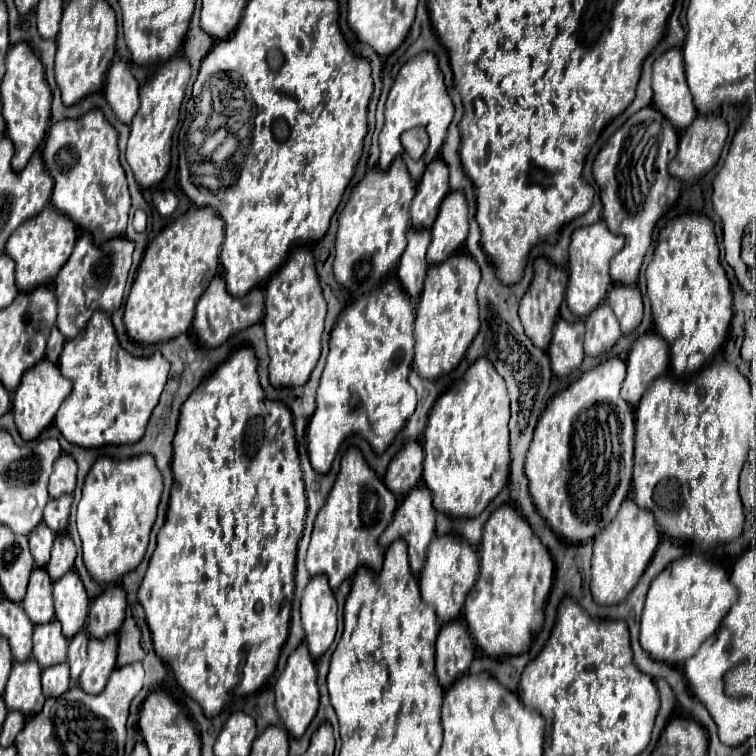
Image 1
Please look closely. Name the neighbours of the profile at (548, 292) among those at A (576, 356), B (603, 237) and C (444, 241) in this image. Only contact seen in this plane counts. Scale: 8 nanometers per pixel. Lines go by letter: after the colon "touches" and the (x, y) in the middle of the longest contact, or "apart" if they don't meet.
A: touches (552, 333)
B: touches (566, 287)
C: apart

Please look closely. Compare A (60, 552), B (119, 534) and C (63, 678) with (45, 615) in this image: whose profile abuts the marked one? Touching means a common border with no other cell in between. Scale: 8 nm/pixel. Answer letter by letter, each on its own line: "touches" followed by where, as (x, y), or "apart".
A: touches (48, 574)
B: apart
C: apart

